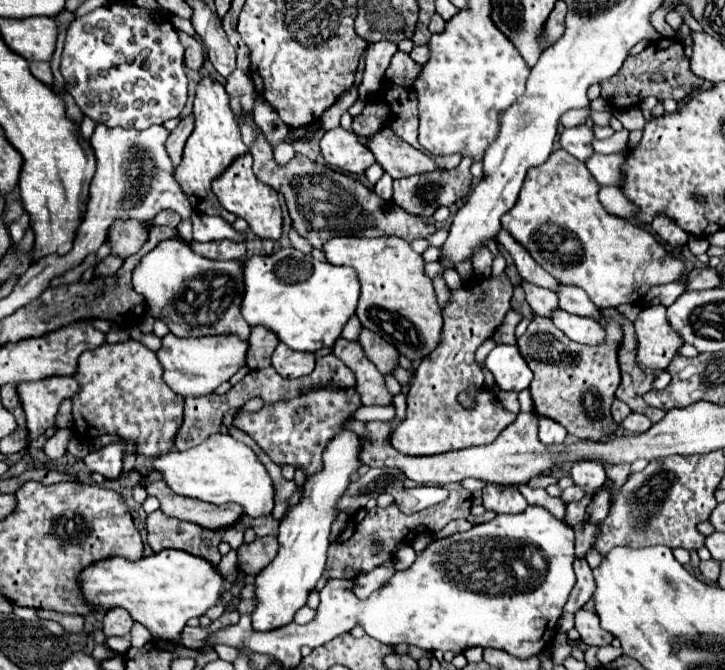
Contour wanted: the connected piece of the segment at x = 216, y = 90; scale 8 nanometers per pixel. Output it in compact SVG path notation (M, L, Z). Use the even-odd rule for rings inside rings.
M204 77L196 87L192 115L194 115L194 131L186 141L184 157L182 157L182 163L176 167L174 177L180 183L186 197L190 199L194 211L208 213L208 215L220 215L228 223L234 223L236 215L222 209L222 205L218 203L216 195L210 189L214 175L222 173L232 163L232 159L248 153L246 145L242 143L240 129L238 129L238 123L234 119L234 113L230 109L230 97L226 95L224 85L214 83L210 77Z

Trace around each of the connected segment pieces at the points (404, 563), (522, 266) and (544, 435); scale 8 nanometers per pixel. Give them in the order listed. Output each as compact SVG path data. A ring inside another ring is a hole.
M407 544L398 550L394 556L394 567L397 571L408 569L416 560L416 553L412 546Z
M504 229L500 231L498 243L508 249L508 253L512 255L512 259L514 259L514 263L516 263L518 273L522 275L522 279L528 279L528 281L532 281L532 283L536 283L536 285L540 285L540 287L546 287L546 289L556 289L558 281L556 281L552 275L548 275L548 273L528 255L528 251L524 251L524 247L520 247L520 245L508 235L508 231L504 231Z
M536 415L536 417L538 417L538 437L544 445L556 445L566 439L566 429L560 423L544 415Z

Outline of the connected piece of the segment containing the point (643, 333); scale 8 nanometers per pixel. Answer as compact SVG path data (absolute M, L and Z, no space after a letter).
M650 305L640 311L634 321L638 347L636 361L648 369L666 369L678 347L684 343L676 331L672 331L666 319L666 305Z

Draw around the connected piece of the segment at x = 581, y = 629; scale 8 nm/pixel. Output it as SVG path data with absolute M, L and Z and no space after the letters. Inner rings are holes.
M578 609L576 611L576 631L580 633L580 639L586 643L586 645L610 645L610 641L614 639L608 631L604 631L600 627L600 621L598 621L598 615L588 611L588 609Z

